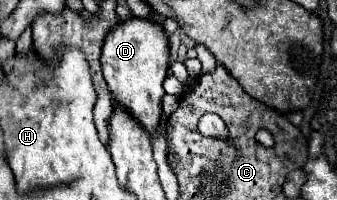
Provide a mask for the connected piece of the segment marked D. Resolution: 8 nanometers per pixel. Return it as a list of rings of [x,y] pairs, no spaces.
[[[133,16],[127,22],[119,22],[119,28],[113,28],[113,32],[105,38],[101,68],[115,104],[127,110],[149,136],[155,136],[161,130],[161,104],[165,96],[163,80],[169,70],[169,46],[163,28],[153,18]]]

